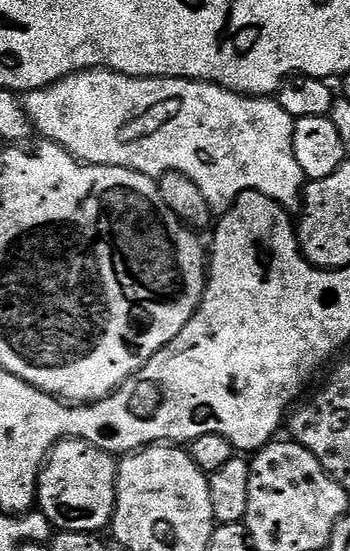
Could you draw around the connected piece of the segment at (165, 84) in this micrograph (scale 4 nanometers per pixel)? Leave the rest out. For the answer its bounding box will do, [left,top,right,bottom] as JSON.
[23,69,306,215]

